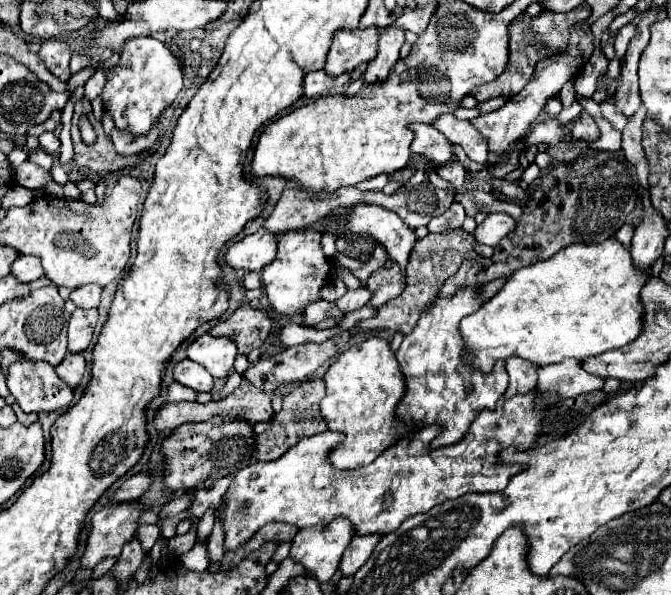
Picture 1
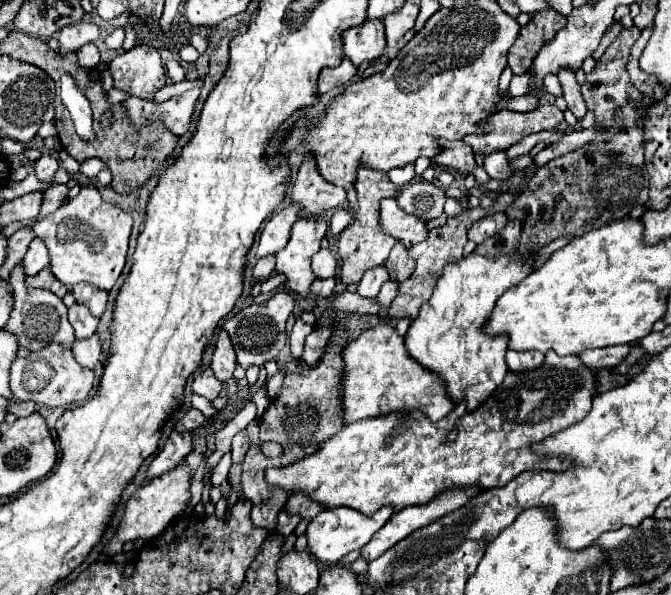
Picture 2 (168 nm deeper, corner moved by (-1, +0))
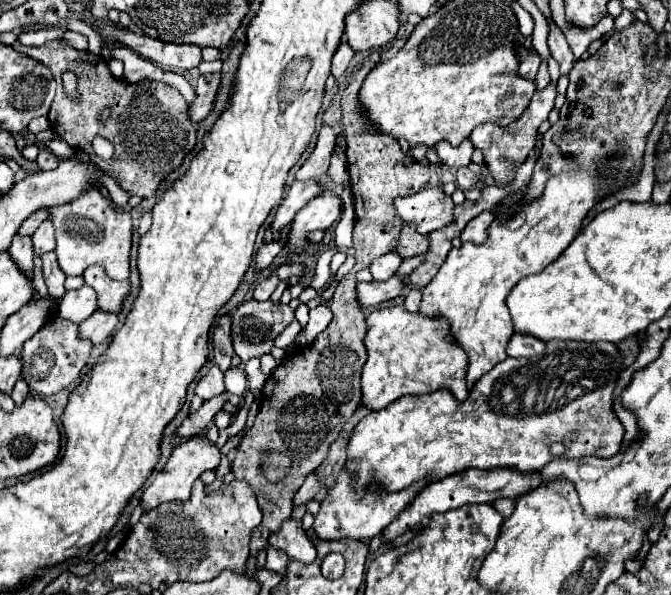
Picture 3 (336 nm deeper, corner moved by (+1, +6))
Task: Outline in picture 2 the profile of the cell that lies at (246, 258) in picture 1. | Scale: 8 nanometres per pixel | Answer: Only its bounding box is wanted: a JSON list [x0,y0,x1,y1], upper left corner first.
[257,203,299,261]

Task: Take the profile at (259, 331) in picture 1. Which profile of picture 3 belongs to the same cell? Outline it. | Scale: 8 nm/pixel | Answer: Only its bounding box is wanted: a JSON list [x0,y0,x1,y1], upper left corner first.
[231,301,295,363]

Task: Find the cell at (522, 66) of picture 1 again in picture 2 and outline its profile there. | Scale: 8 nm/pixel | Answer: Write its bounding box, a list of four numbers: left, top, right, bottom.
[509,9,567,75]

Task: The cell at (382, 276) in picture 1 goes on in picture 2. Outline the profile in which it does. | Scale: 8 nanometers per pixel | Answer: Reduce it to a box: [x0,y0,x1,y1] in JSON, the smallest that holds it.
[385,243,415,283]

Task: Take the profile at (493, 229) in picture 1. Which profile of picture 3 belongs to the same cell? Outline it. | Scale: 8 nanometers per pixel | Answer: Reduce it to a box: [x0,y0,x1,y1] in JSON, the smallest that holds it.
[461,211,495,243]

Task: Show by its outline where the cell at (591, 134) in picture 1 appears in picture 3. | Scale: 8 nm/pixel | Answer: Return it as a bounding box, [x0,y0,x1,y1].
[547,21,573,73]

